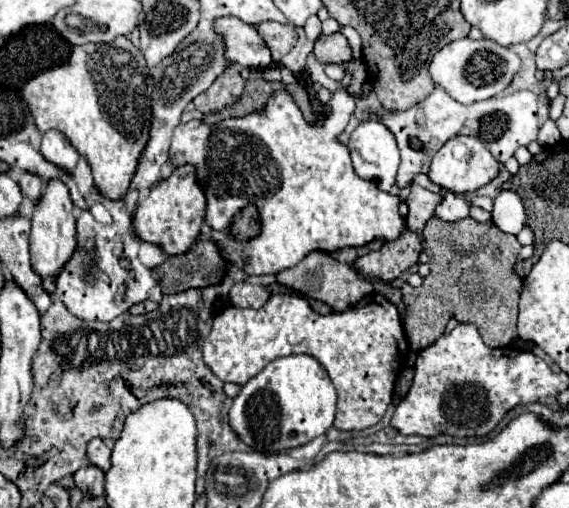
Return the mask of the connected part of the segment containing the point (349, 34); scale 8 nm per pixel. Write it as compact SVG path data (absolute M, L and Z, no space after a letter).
M341 27L341 33L347 37L349 47L353 51L353 59L361 59L363 57L363 49L361 49L361 37L353 27Z

